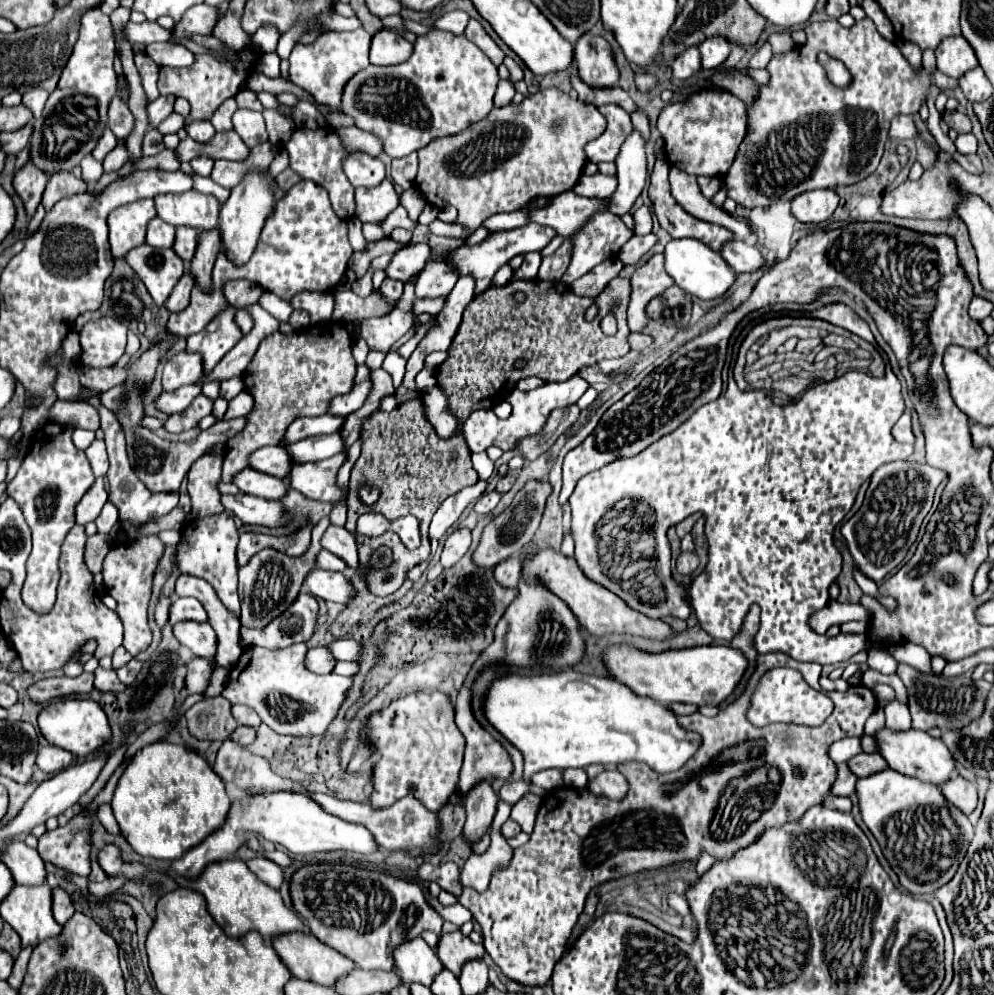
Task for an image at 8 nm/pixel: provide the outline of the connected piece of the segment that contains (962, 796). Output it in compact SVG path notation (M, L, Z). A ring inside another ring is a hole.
M958 776L956 780L948 780L948 784L944 784L944 788L940 788L940 790L946 796L946 800L950 804L954 804L956 808L960 808L966 816L976 810L978 792L972 782Z

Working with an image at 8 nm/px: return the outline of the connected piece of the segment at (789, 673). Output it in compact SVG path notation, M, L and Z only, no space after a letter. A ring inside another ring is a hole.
M778 667L766 673L760 680L754 696L752 706L748 710L748 720L756 726L766 726L772 722L792 722L792 724L806 724L806 726L820 726L832 714L832 706L826 694L812 690L800 673L794 669ZM764 712L778 712L778 714L764 714Z

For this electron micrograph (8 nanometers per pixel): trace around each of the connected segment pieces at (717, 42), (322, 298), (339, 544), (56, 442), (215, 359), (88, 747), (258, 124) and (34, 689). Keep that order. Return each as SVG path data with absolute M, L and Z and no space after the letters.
M712 36L706 38L700 44L700 54L702 54L702 66L704 68L718 68L720 64L724 64L724 60L730 54L730 42L724 36Z
M300 292L298 296L292 296L290 306L294 310L306 310L310 314L312 324L318 324L328 322L332 318L334 298L330 292Z
M330 524L328 530L322 536L322 548L336 554L338 558L342 558L350 570L356 572L360 568L358 550L356 550L356 538L346 528Z
M70 422L44 424L32 436L30 450L17 475L8 483L6 489L8 495L20 504L24 518L32 530L32 551L26 564L28 578L22 588L22 602L38 614L46 614L54 606L60 576L60 546L70 528L74 526L76 504L94 482L86 454L72 444L74 428L76 426Z
M236 308L222 312L220 316L216 316L216 320L212 320L212 324L208 324L208 328L204 328L204 332L186 338L186 352L200 354L204 376L212 372L212 368L222 360L222 356L242 338L240 328L232 320L234 312Z
M64 700L46 706L38 716L38 726L42 736L52 744L72 752L76 758L86 758L98 752L104 744L110 742L112 730L106 720L104 710L94 700Z
M238 108L234 112L234 130L240 134L244 144L248 148L254 148L256 144L262 144L268 140L266 128L264 128L264 118L260 112L248 110L248 108Z
M80 674L76 678L68 676L50 676L34 682L28 686L28 698L34 704L48 704L54 698L64 698L64 696L74 696L74 694L88 694L94 684L92 684L92 674Z

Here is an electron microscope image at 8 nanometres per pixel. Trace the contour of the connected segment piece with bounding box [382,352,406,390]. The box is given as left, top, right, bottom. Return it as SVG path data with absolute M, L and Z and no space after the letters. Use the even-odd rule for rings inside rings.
M388 352L386 358L384 358L384 364L382 368L388 370L392 374L392 384L394 384L394 390L400 388L402 384L402 378L404 378L404 366L406 366L406 360L400 358L396 352Z

